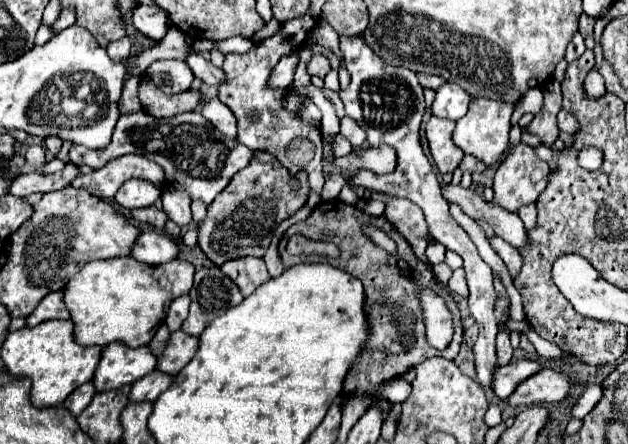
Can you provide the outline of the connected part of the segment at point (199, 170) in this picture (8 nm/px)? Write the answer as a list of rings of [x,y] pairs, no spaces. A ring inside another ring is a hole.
[[[144,110],[120,116],[120,126],[116,126],[108,148],[92,150],[72,144],[70,152],[74,164],[86,164],[92,168],[102,168],[106,162],[118,156],[136,152],[160,164],[170,186],[188,192],[192,200],[202,200],[204,204],[210,204],[216,194],[228,186],[232,176],[248,166],[252,158],[250,148],[246,148],[238,140],[228,140],[226,136],[222,136],[200,112],[184,112],[172,118],[152,118],[150,114],[144,114]]]

